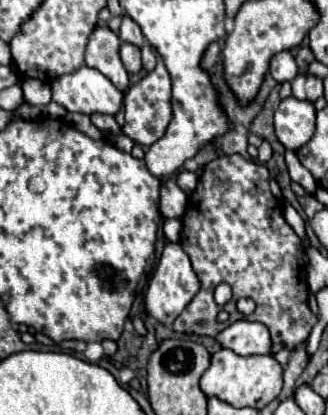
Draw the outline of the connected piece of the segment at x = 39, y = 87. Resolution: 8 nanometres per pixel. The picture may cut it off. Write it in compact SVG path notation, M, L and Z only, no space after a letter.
M23 79L21 89L23 89L25 101L31 105L45 107L51 101L51 87L41 79Z

